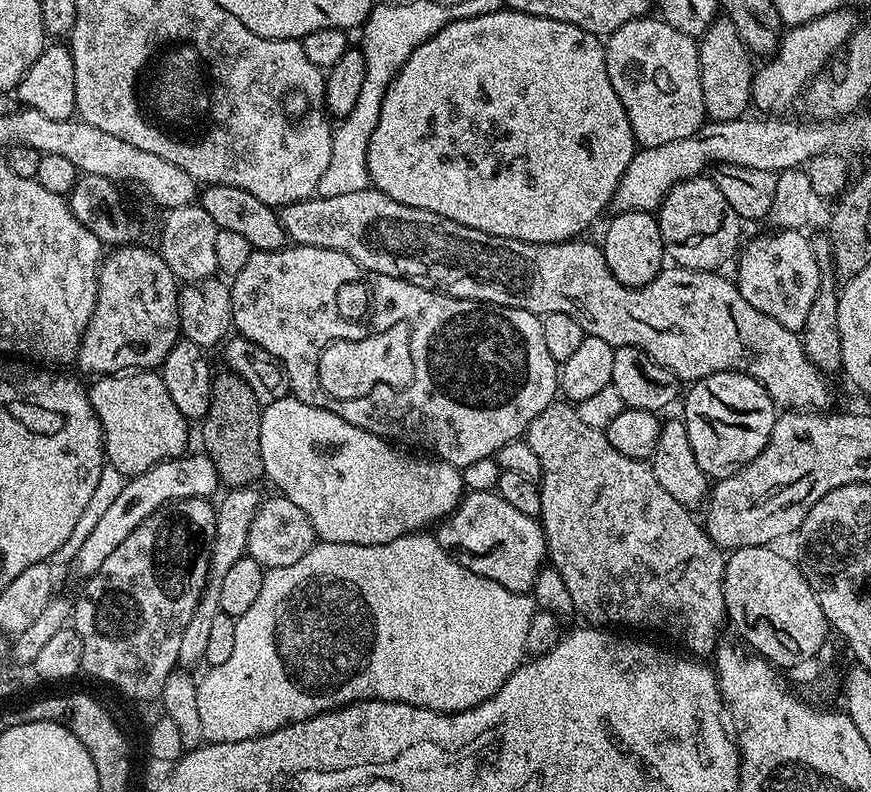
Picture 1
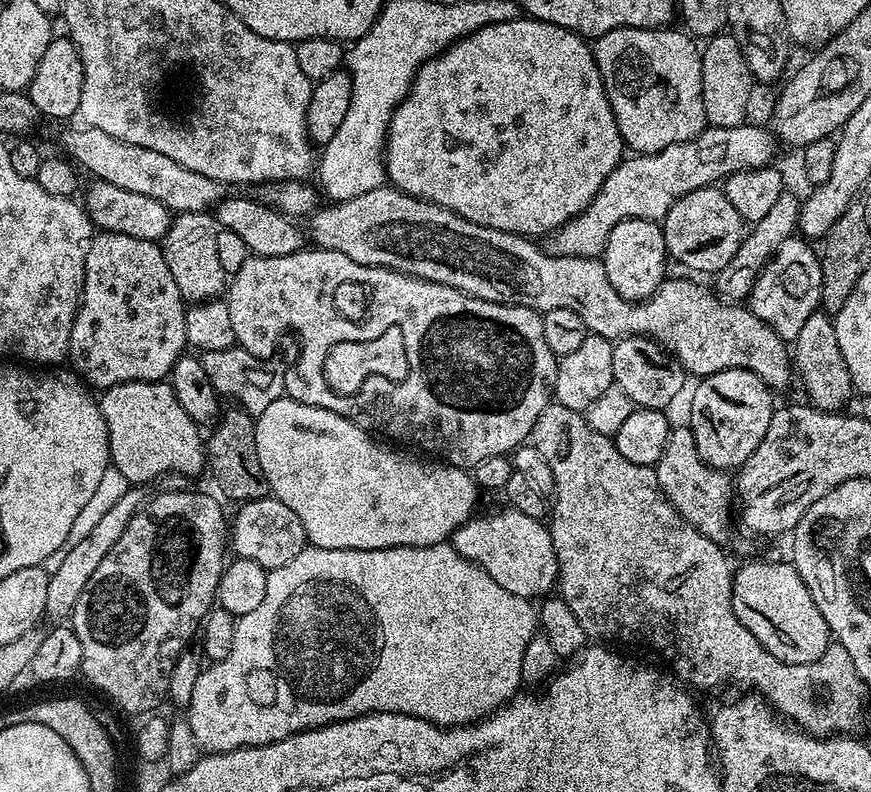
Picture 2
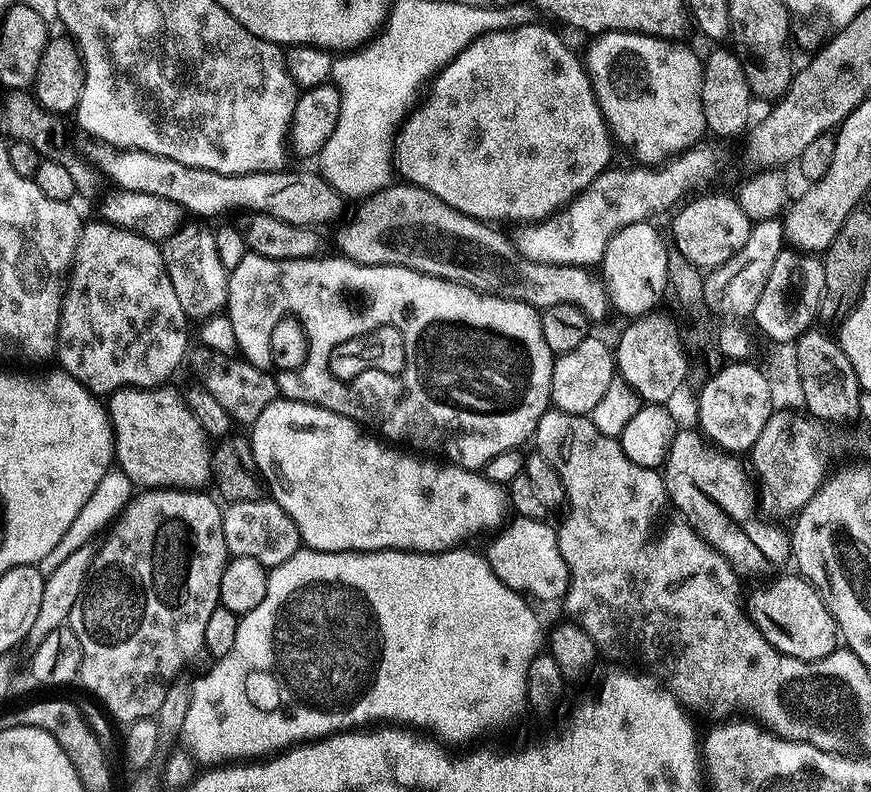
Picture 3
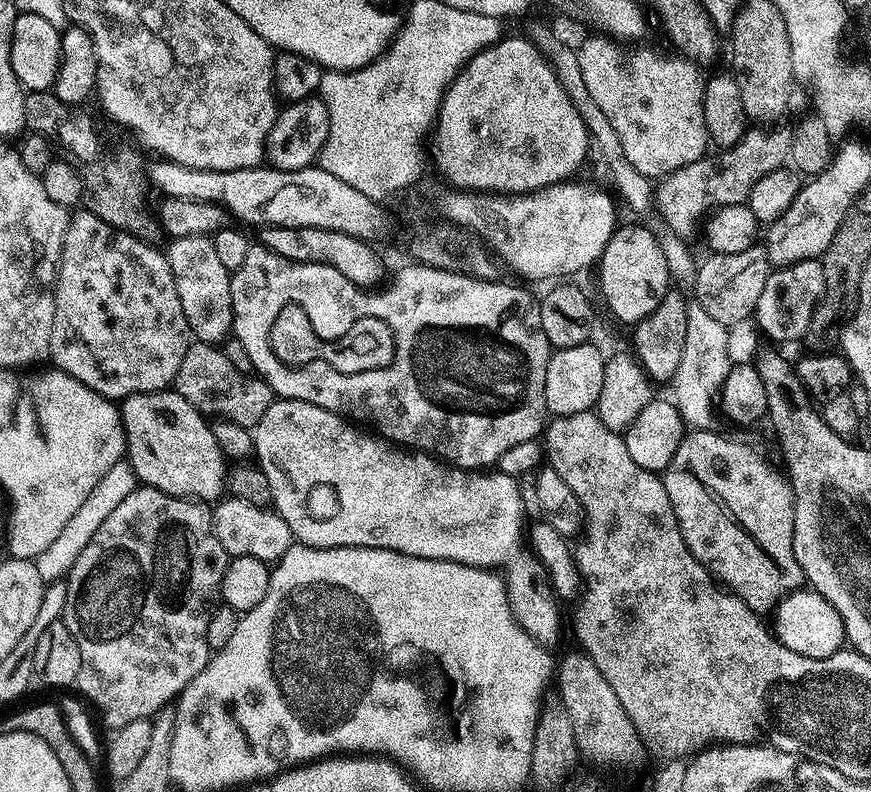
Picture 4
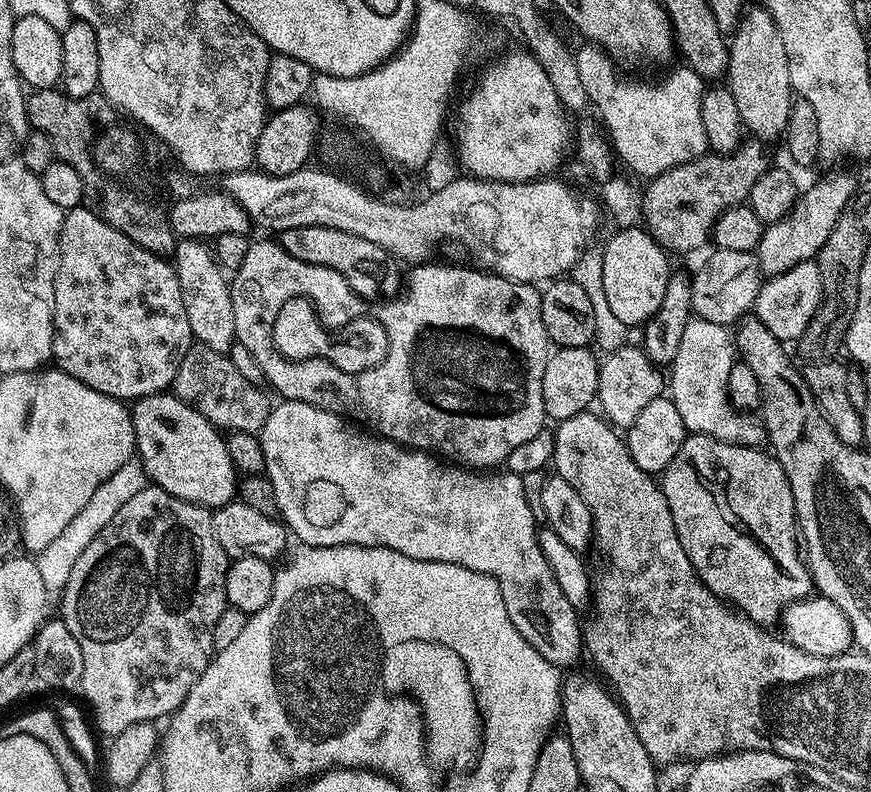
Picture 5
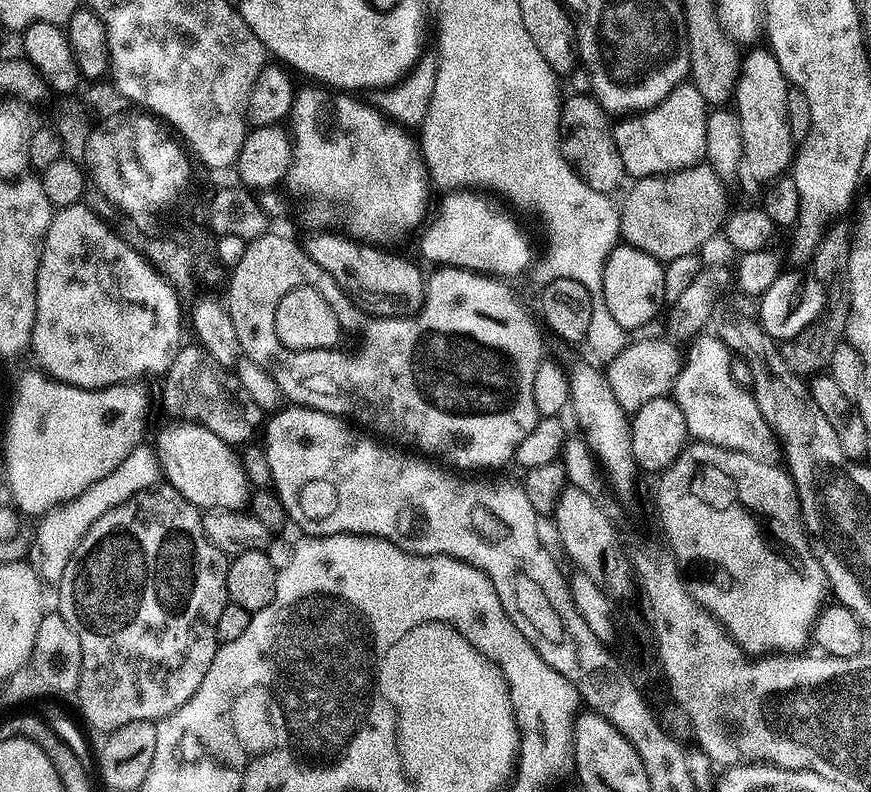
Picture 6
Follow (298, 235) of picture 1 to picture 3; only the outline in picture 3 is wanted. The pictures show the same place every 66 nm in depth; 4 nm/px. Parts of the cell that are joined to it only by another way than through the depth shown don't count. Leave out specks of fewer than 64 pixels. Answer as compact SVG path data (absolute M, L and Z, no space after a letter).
M392 182L387 188L382 189L380 192L374 193L367 199L359 201L360 209L356 212L356 217L341 230L336 236L336 244L338 247L339 255L353 260L355 264L397 264L398 266L406 266L415 272L425 272L431 276L437 276L443 280L450 282L458 282L465 284L471 288L476 289L478 292L488 292L492 296L501 296L507 300L517 300L518 302L526 302L531 308L543 310L550 306L558 306L559 304L577 304L583 312L588 316L589 321L596 322L603 318L607 312L610 312L610 301L607 291L599 279L596 280L591 275L593 274L586 268L575 268L574 266L562 266L561 264L536 264L533 260L526 259L516 251L515 243L511 239L508 240L499 232L499 227L493 226L491 223L475 220L472 216L462 214L458 210L454 210L450 206L446 206L446 202L442 202L442 198L438 198L434 194L430 194L430 190L422 190L416 184L409 184L407 182Z

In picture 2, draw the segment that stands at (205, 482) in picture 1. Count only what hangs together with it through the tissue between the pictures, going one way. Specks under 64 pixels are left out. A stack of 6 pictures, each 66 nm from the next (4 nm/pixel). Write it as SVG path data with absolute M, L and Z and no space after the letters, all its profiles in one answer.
M129 487L128 492L122 494L122 498L118 498L118 502L114 502L113 508L98 521L98 526L94 526L94 530L90 530L90 534L86 534L86 538L82 538L82 542L71 545L59 557L59 560L61 559L60 565L54 570L51 569L48 577L46 604L44 606L45 617L71 617L74 606L78 602L78 594L82 594L82 590L86 590L86 582L90 582L90 574L94 574L94 570L98 570L98 562L102 562L102 558L112 549L114 542L118 540L137 508L145 503L146 496L140 492L143 491L139 487Z

